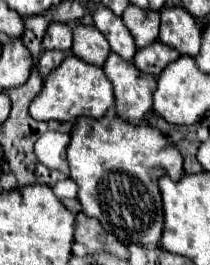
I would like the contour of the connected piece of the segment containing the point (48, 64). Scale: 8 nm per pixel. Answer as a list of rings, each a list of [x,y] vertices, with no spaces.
[[[47,50],[47,52],[43,52],[41,58],[39,58],[39,62],[37,62],[39,76],[45,78],[53,68],[57,68],[63,62],[63,58],[65,58],[65,52],[61,52],[61,50],[53,50],[53,52]]]

